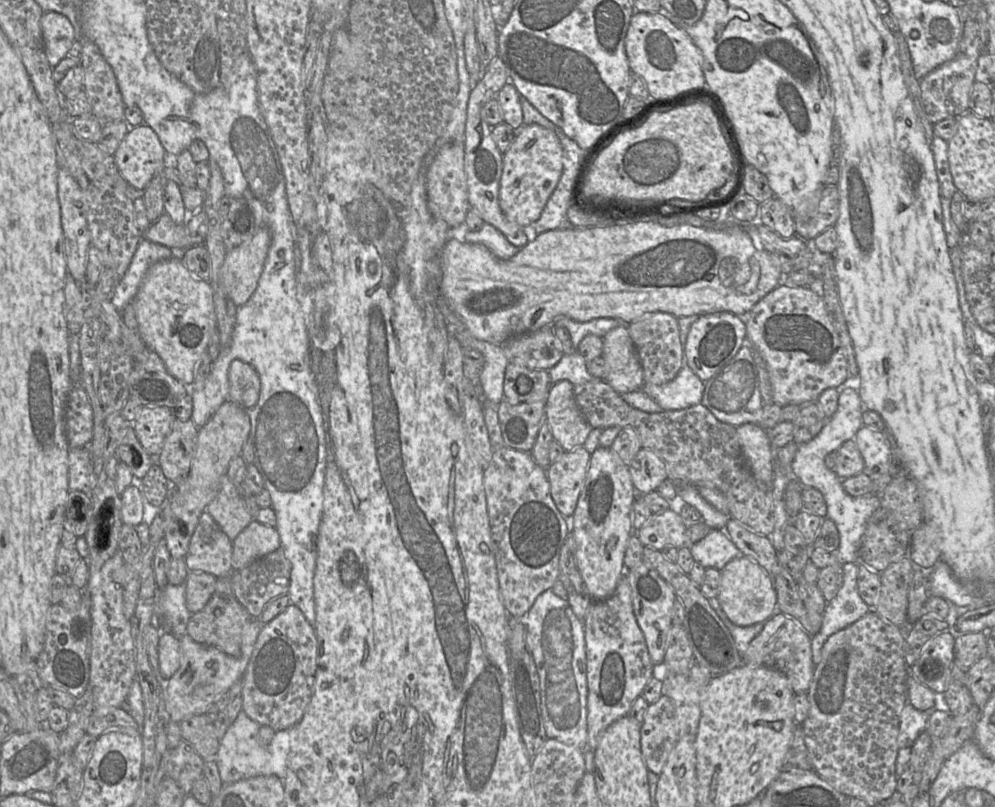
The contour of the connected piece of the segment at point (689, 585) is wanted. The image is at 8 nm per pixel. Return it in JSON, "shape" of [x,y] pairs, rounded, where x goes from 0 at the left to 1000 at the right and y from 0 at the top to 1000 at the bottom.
{"shape":[[[647,678],[646,696],[658,705],[661,711],[673,725],[678,739],[687,752],[686,777],[689,783],[698,820],[710,828],[716,839],[725,838],[743,827],[747,822],[739,796],[723,762],[715,752],[713,743],[704,732],[704,726],[695,721],[679,699],[669,693],[664,683]]]}

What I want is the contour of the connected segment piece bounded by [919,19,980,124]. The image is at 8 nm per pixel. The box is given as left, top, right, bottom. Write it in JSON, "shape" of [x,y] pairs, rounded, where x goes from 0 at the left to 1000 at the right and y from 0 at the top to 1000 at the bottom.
{"shape":[[[972,24],[968,30],[968,43],[961,71],[945,81],[924,100],[926,129],[931,145],[937,154],[954,145],[964,145],[974,138],[975,115],[980,102],[984,69],[983,29],[980,24]]]}

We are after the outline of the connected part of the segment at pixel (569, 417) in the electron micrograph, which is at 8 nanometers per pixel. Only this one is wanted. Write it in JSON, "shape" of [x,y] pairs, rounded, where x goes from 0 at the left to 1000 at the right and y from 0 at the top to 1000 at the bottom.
{"shape":[[[571,471],[557,475],[548,503],[556,543],[568,559],[587,551],[595,529],[592,527],[577,492],[577,477]]]}

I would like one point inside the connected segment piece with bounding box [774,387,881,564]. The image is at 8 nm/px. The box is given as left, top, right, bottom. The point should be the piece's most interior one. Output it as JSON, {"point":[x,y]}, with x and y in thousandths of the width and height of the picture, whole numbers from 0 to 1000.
{"point":[810,572]}

